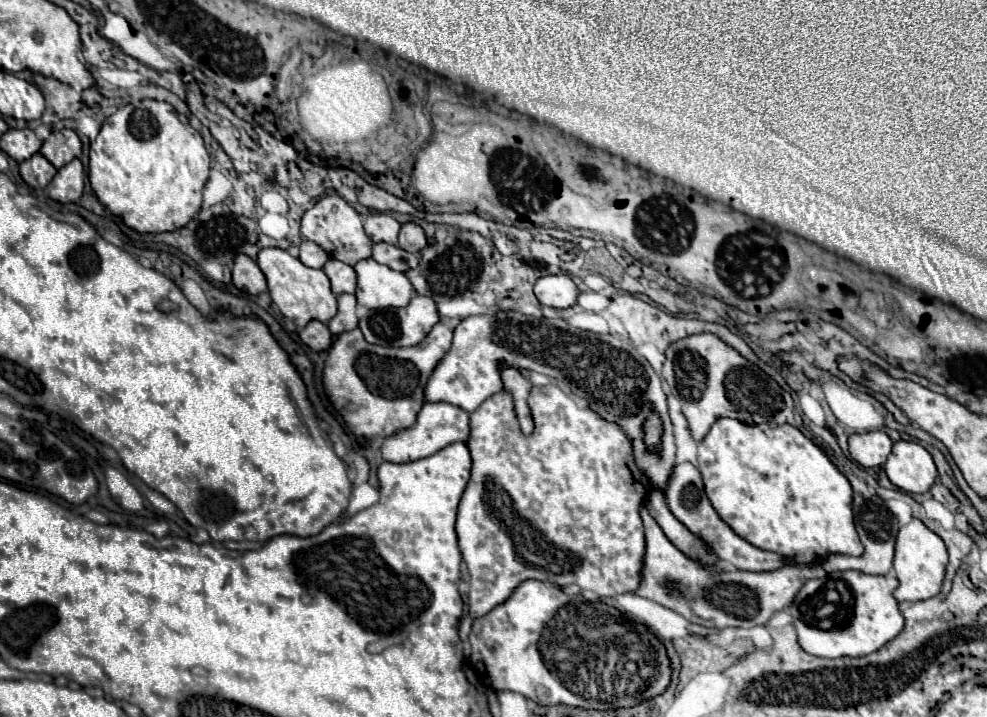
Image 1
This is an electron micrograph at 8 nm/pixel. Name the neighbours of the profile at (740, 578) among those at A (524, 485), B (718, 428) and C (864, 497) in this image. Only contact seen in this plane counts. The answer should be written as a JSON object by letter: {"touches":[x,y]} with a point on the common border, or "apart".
{"A":{"touches":[644,548]},"B":{"touches":[803,563]},"C":{"touches":[823,568]}}

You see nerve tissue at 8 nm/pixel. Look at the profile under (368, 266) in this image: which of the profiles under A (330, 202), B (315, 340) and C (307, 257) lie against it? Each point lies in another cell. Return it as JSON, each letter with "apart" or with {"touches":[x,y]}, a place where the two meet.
{"A":{"touches":[361,259]},"B":"apart","C":"apart"}

